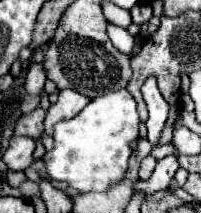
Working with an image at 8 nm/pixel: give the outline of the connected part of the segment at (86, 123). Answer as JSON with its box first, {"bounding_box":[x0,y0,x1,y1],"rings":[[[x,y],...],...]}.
{"bounding_box":[44,91,138,191],"rings":[[[112,91],[92,99],[86,109],[54,125],[54,149],[44,155],[48,177],[54,181],[64,181],[76,191],[104,191],[118,183],[128,167],[128,157],[132,153],[132,143],[138,137],[138,111],[134,97],[126,91]]]}

